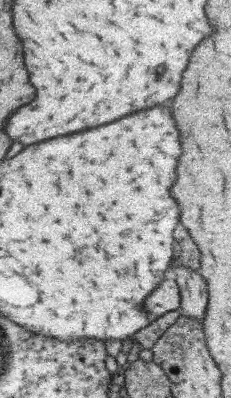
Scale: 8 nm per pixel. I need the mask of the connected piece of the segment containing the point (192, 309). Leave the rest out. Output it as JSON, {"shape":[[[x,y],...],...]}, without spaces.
{"shape":[[[178,258],[174,262],[176,264],[172,264],[171,270],[176,275],[174,282],[180,291],[180,314],[202,321],[208,300],[205,280],[198,272],[180,267]]]}

